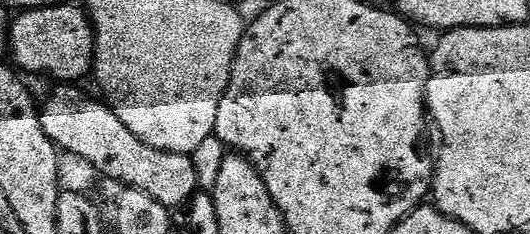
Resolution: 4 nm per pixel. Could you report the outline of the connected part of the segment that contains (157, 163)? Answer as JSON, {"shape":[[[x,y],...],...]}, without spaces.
{"shape":[[[61,83],[48,94],[47,100],[40,106],[39,112],[43,131],[57,146],[58,150],[66,153],[74,153],[82,156],[87,163],[91,163],[102,178],[110,177],[113,181],[122,181],[122,186],[143,191],[143,195],[151,195],[159,203],[163,203],[166,209],[173,211],[175,207],[184,206],[194,193],[198,192],[197,165],[194,158],[188,153],[172,153],[171,151],[159,151],[155,147],[145,145],[119,119],[113,114],[112,109],[104,100],[96,101],[73,83]]]}

